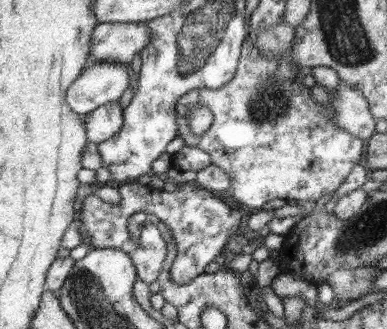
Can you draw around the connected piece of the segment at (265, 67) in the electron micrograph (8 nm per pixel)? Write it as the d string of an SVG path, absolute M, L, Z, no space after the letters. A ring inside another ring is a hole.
M244 40L239 65L237 66L234 78L232 78L228 84L218 89L193 89L180 97L178 103L176 103L176 117L179 118L179 137L182 138L185 145L198 147L198 149L206 151L206 153L210 155L210 159L212 159L212 164L216 165L216 167L220 167L220 169L223 169L230 176L230 188L227 189L228 193L230 193L230 197L236 199L238 203L253 207L254 209L260 210L264 203L268 203L268 201L272 201L272 199L296 199L298 203L307 204L308 199L320 199L320 197L326 195L326 193L334 193L334 191L337 191L342 183L344 183L344 179L350 175L352 168L358 165L358 161L362 159L362 153L364 153L364 141L362 141L362 138L356 137L355 134L348 133L347 130L336 125L336 122L332 120L334 110L332 110L330 106L326 106L326 104L317 102L315 98L312 97L310 90L308 90L308 86L302 84L299 66L295 64L294 58L290 56L291 54L292 47L286 50L286 54L284 54L280 60L270 60L264 57L264 54L260 53L260 50L250 41ZM196 106L208 107L213 115L213 124L204 135L194 135L194 133L190 131L190 127L188 127L188 110L190 110L190 108L196 108Z

